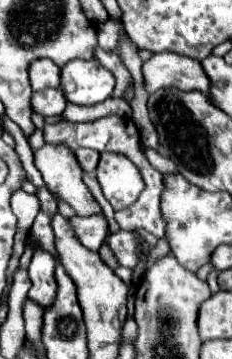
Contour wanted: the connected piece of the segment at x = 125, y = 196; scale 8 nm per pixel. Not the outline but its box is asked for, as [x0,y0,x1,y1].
[97,153,145,211]

